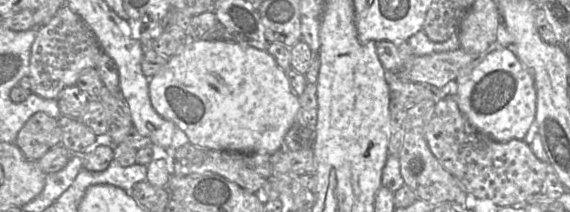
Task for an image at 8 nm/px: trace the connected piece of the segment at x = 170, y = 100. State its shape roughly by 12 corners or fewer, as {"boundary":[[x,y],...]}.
{"boundary":[[189,39],[149,79],[191,144],[271,156],[301,111],[266,50]]}

